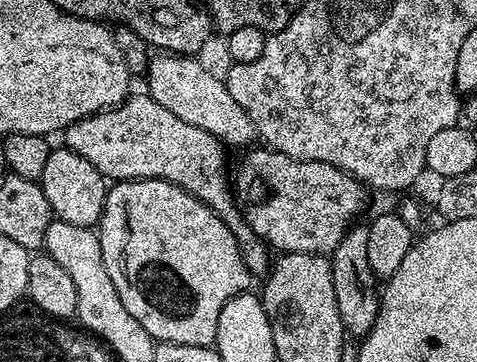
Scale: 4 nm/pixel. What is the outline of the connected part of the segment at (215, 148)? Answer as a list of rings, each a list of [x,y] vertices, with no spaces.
[[[132,93],[116,107],[110,107],[107,111],[100,111],[96,115],[80,119],[77,123],[71,123],[63,132],[62,138],[71,151],[86,157],[86,161],[90,161],[90,165],[94,165],[94,169],[98,169],[98,173],[102,173],[105,180],[161,179],[186,189],[191,195],[198,197],[198,201],[205,203],[215,215],[222,217],[222,221],[230,229],[230,233],[234,233],[238,241],[249,273],[254,277],[268,275],[270,271],[269,248],[264,240],[252,231],[252,226],[242,214],[241,208],[240,211],[236,208],[238,199],[234,194],[234,183],[230,178],[230,171],[228,175],[228,163],[224,160],[225,144],[215,139],[210,133],[206,133],[206,129],[198,129],[198,125],[186,125],[182,117],[174,117],[170,109],[162,109],[162,105],[158,105],[158,101],[154,101],[147,93],[141,93],[141,95]]]

